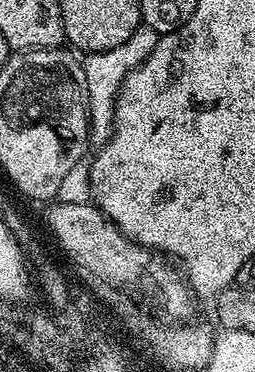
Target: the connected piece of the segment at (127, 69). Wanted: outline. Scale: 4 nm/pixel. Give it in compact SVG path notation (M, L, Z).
M141 26L122 42L122 46L114 46L114 50L105 52L89 52L83 57L82 63L86 74L86 90L88 91L88 123L90 125L90 140L93 145L105 144L112 135L112 119L116 116L116 93L126 77L138 67L154 50L160 41L161 33L153 28Z

